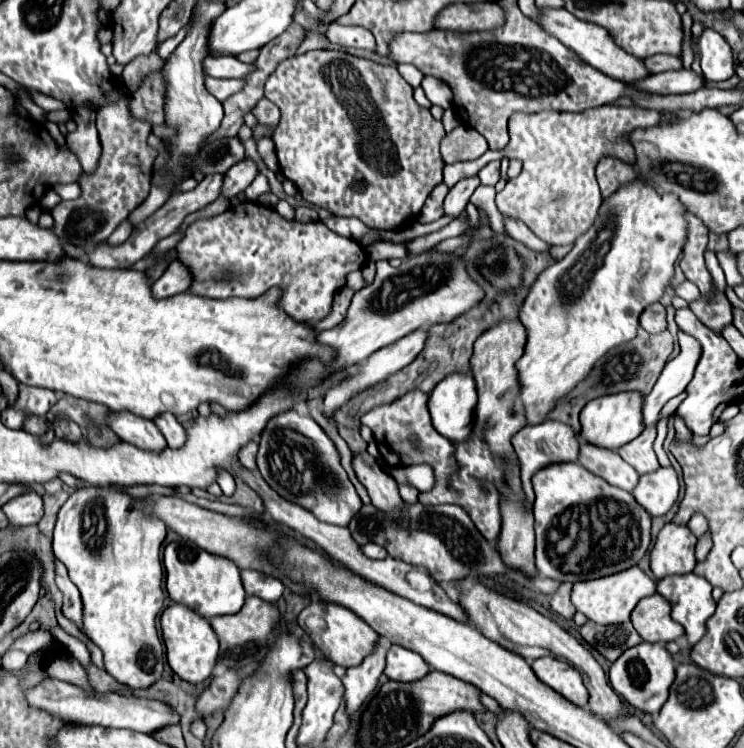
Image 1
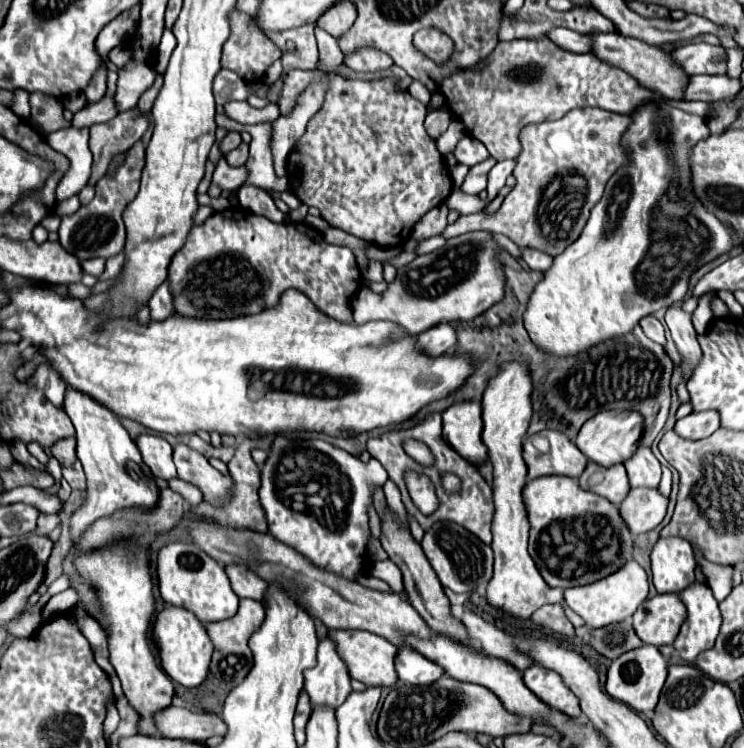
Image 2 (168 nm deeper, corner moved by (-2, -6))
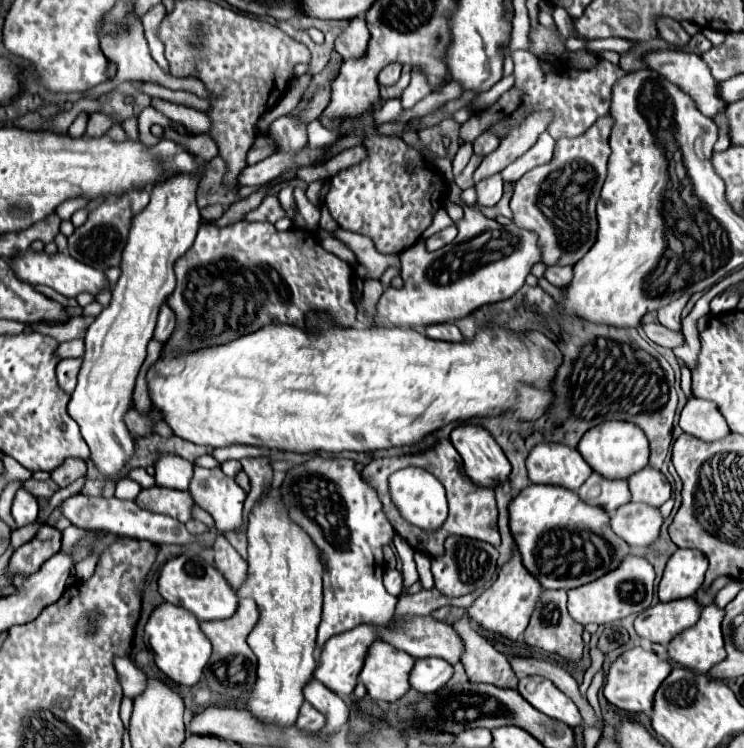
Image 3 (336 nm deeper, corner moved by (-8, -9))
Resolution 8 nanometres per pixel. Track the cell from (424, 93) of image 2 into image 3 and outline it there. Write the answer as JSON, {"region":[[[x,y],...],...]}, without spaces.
{"region":[[[413,67],[413,71],[411,71],[411,83],[403,91],[403,95],[401,95],[401,107],[403,109],[411,109],[417,101],[421,101],[431,91],[433,89],[431,89],[431,85],[429,85],[427,75],[423,73],[423,69],[421,67]]]}

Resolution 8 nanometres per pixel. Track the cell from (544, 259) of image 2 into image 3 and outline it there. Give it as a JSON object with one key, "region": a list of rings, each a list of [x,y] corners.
{"region":[[[559,265],[547,267],[545,279],[547,279],[551,285],[563,289],[563,287],[567,287],[567,285],[571,283],[571,279],[573,279],[573,267],[559,267]]]}

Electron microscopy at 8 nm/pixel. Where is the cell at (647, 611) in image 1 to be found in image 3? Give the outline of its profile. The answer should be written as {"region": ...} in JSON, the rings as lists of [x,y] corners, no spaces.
{"region":[[[695,597],[657,603],[641,611],[635,619],[635,629],[643,639],[667,645],[677,633],[697,623],[703,605]]]}

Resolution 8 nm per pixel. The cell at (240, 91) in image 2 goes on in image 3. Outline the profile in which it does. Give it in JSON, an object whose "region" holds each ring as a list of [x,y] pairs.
{"region":[[[117,1],[109,13],[103,15],[103,27],[101,27],[101,51],[109,61],[115,63],[117,75],[111,81],[113,87],[121,85],[123,81],[141,81],[141,83],[157,83],[167,89],[181,89],[196,94],[203,99],[209,99],[209,92],[205,89],[203,83],[196,77],[189,79],[177,79],[167,75],[151,57],[149,45],[145,39],[145,31],[141,21],[133,15],[133,1]]]}

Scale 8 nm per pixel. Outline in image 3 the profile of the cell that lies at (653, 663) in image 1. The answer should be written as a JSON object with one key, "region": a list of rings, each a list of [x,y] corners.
{"region":[[[635,647],[627,649],[625,653],[619,655],[617,661],[611,663],[609,673],[607,673],[607,683],[603,687],[605,699],[613,703],[615,707],[629,711],[629,713],[645,713],[651,715],[653,711],[653,695],[663,683],[663,679],[671,673],[671,663],[659,659],[651,649],[645,647]]]}

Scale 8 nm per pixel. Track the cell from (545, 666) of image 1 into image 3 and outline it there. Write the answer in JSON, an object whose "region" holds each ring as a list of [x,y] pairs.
{"region":[[[525,677],[525,679],[519,681],[517,691],[537,711],[545,713],[551,719],[563,721],[569,727],[577,727],[583,721],[579,709],[575,707],[575,703],[569,697],[565,697],[565,693],[561,693],[557,687],[553,687],[549,679],[543,679],[543,677]]]}

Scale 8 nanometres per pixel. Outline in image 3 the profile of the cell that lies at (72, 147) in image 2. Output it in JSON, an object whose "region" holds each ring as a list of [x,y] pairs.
{"region":[[[93,113],[89,117],[89,123],[87,123],[87,133],[89,135],[101,135],[105,133],[107,129],[111,129],[113,125],[113,115],[101,115],[101,113]]]}

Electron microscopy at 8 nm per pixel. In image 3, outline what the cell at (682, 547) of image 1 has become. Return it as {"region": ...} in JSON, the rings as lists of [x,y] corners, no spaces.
{"region":[[[677,549],[663,571],[657,587],[659,601],[685,599],[697,593],[707,571],[707,557],[695,549]]]}

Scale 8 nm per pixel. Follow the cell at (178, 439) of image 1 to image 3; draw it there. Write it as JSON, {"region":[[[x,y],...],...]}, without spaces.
{"region":[[[195,467],[189,493],[193,495],[195,503],[215,519],[215,527],[221,533],[239,533],[243,527],[245,491],[235,483],[235,479],[227,477],[223,471],[217,473]]]}

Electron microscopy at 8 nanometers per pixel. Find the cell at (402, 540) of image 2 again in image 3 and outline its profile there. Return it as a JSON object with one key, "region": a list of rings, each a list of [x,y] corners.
{"region":[[[459,617],[453,623],[459,637],[465,643],[465,653],[461,663],[469,681],[473,683],[489,683],[501,689],[515,689],[517,677],[503,653],[499,653],[485,637],[481,637],[475,629],[471,629],[465,617]]]}

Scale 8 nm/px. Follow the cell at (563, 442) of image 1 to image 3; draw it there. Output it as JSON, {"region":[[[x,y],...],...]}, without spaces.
{"region":[[[541,443],[527,457],[527,473],[531,483],[577,491],[593,471],[577,449],[561,443]]]}

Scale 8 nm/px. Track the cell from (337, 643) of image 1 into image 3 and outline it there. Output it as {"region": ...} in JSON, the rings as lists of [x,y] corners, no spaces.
{"region":[[[375,641],[365,659],[361,681],[367,687],[367,695],[373,701],[395,703],[409,689],[409,671],[415,659],[405,651],[395,649],[385,641]]]}

